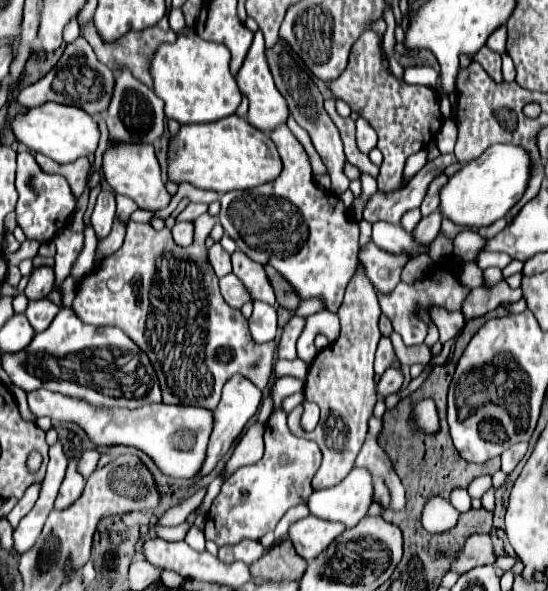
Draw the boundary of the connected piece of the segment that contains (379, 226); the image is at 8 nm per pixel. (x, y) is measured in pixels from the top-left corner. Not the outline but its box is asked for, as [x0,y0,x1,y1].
[373,222,429,256]

